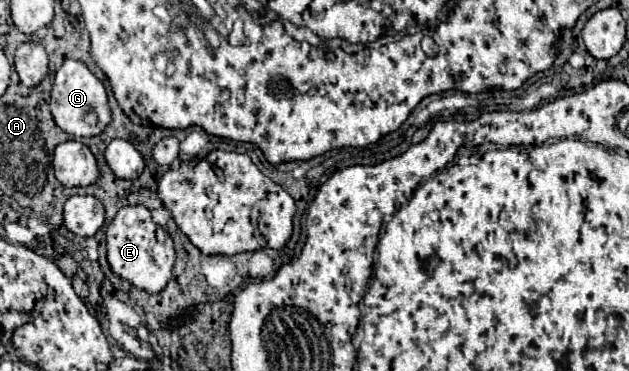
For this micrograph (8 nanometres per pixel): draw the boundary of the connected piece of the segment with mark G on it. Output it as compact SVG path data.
M64 59L56 71L56 79L50 91L50 109L56 125L72 137L100 135L110 123L110 107L102 81L96 79L82 61L76 59Z

